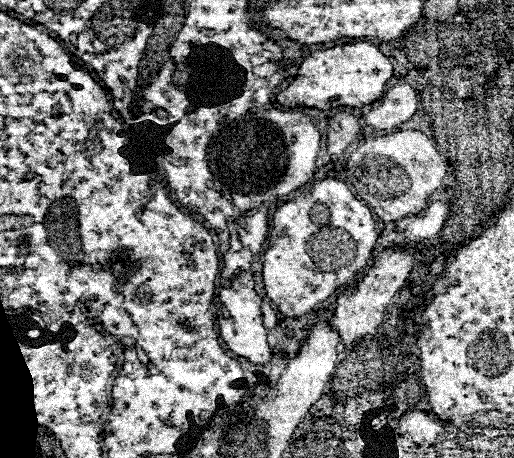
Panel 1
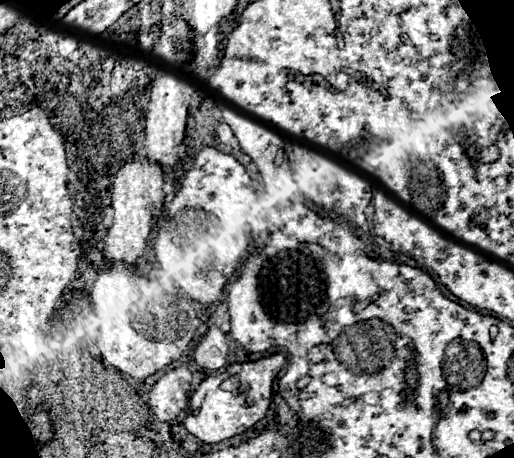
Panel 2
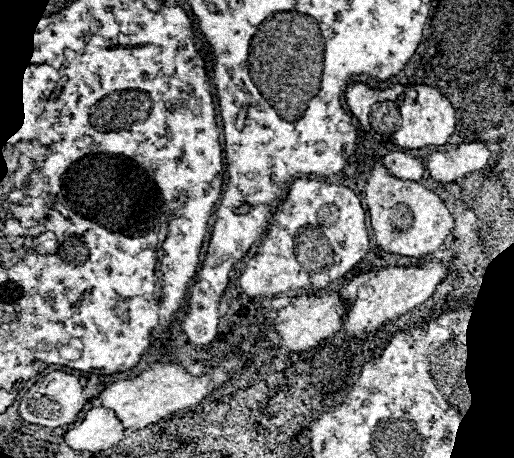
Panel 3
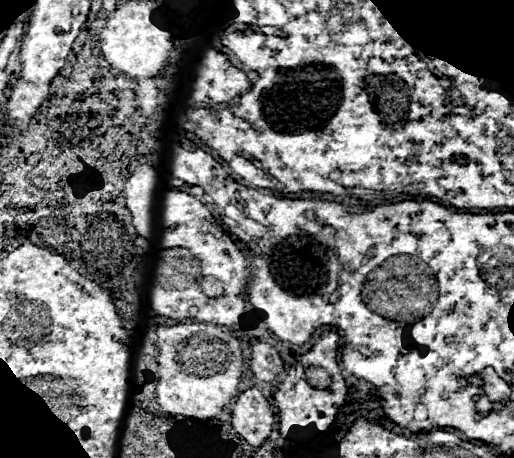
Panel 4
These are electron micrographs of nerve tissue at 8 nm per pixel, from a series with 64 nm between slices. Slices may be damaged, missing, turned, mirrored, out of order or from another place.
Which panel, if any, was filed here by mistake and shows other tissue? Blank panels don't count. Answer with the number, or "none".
none

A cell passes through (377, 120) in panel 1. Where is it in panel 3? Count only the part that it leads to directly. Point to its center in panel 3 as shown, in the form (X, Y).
(455, 164)

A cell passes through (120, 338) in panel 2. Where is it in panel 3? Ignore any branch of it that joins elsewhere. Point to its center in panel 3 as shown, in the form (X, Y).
(409, 220)

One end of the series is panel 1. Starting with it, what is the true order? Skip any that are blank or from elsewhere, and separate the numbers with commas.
1, 2, 4, 3

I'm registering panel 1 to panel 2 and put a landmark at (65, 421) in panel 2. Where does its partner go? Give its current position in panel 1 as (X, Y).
(502, 116)

